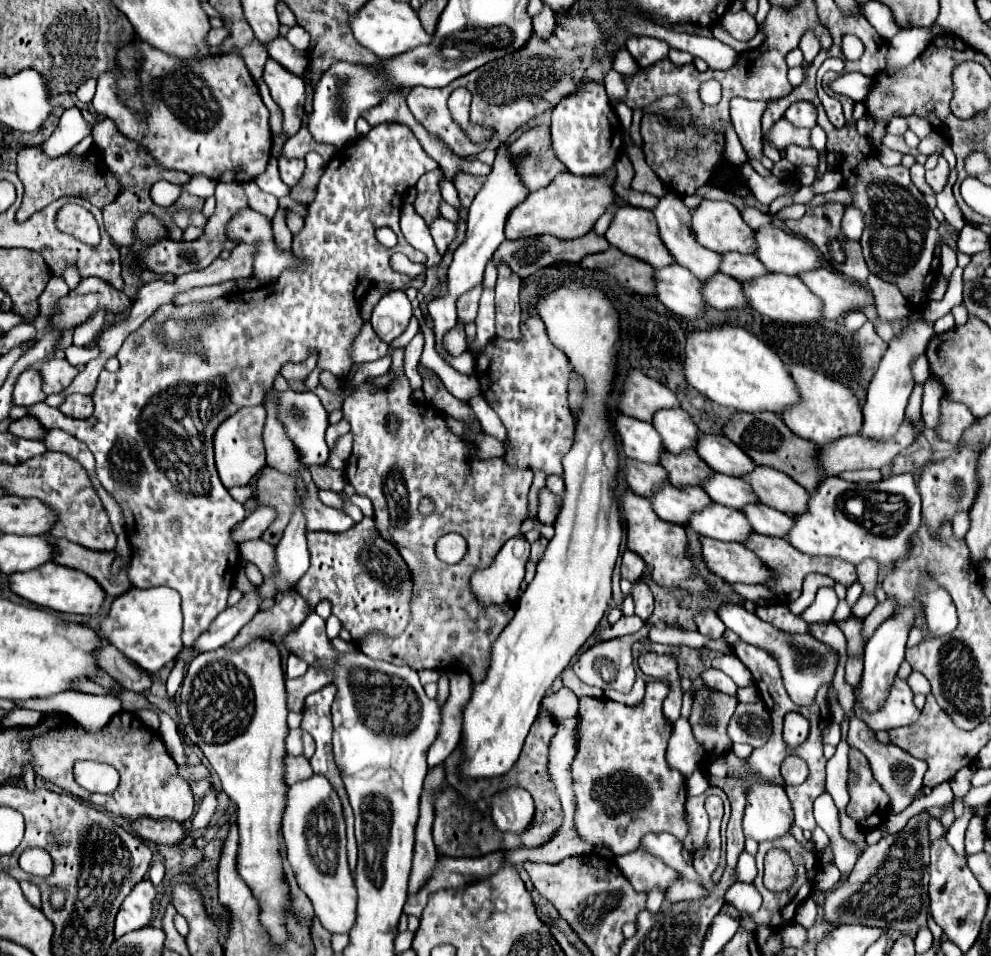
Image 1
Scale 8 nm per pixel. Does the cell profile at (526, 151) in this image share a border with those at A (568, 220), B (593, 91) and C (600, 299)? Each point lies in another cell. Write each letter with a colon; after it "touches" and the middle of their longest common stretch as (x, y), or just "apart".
A: touches (549, 183)
B: touches (553, 150)
C: apart

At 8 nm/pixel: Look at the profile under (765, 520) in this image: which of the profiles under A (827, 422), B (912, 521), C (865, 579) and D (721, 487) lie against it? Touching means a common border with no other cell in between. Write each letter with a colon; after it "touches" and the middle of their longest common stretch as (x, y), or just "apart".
A: apart
B: touches (791, 527)
C: apart
D: touches (750, 504)

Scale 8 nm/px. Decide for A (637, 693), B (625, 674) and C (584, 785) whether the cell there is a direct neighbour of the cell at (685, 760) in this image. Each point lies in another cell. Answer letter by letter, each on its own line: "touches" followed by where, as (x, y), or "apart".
A: apart
B: apart
C: touches (667, 759)

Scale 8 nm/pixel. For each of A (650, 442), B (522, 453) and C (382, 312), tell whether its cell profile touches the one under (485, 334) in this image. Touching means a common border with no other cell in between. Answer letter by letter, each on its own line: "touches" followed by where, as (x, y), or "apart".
A: apart
B: touches (486, 342)
C: apart

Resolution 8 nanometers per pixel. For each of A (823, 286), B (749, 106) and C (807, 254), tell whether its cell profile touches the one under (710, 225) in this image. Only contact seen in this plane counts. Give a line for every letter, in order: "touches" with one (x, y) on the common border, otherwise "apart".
A: apart
B: apart
C: touches (756, 242)

